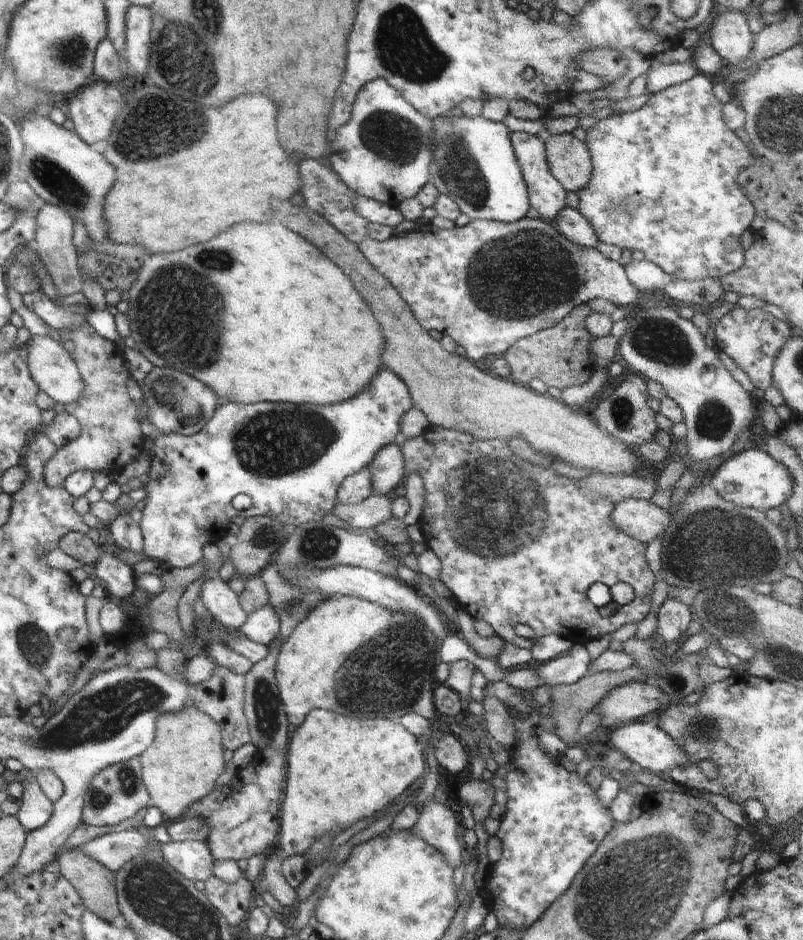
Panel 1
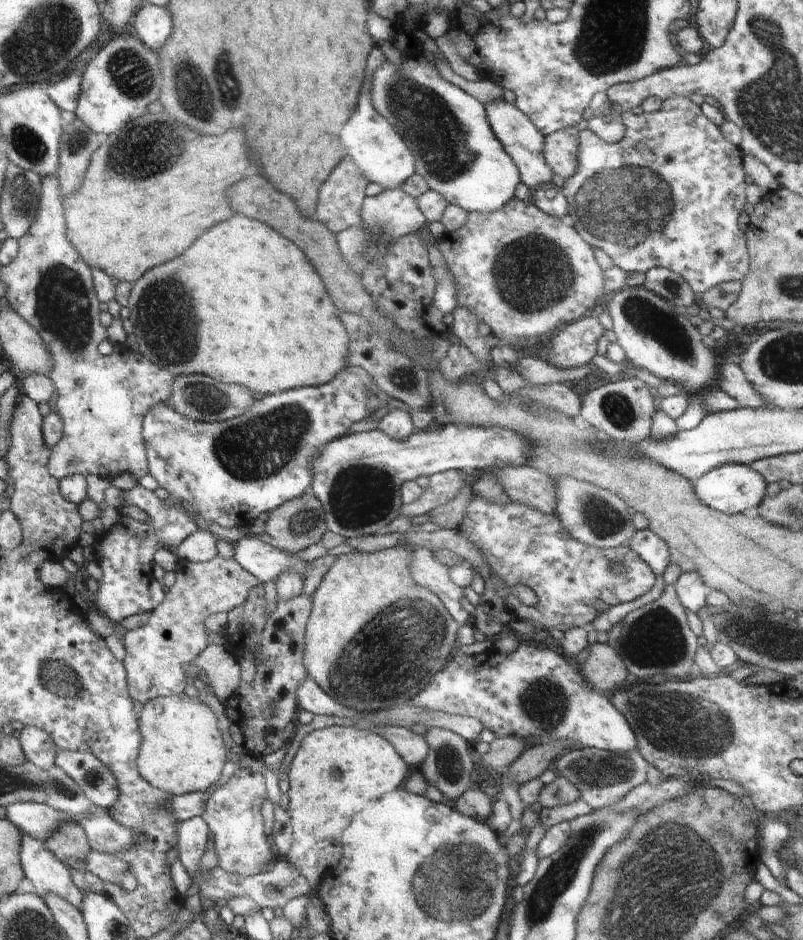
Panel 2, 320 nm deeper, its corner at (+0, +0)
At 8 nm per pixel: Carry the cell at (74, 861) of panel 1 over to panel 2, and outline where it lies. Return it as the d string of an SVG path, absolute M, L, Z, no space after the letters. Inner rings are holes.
M62 822L43 844L68 869L86 872L88 854L92 849L87 834L77 823Z

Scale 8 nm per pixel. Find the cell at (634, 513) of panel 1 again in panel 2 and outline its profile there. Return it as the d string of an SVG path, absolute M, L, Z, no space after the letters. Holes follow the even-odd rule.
M572 476L556 478L556 510L554 513L560 518L562 526L570 530L570 535L587 546L610 549L621 545L628 546L632 536L637 532L632 524L627 506L608 490L598 488L590 482L576 480Z

